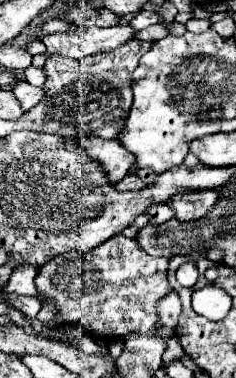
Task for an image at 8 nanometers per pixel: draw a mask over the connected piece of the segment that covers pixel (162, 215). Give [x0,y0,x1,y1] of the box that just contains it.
[146,206,174,224]

